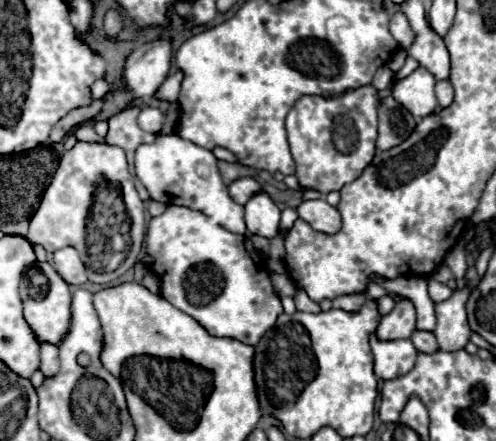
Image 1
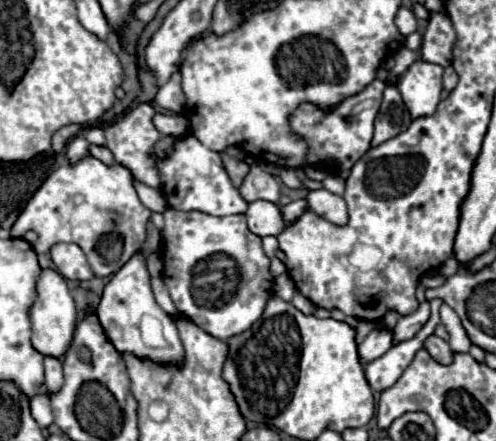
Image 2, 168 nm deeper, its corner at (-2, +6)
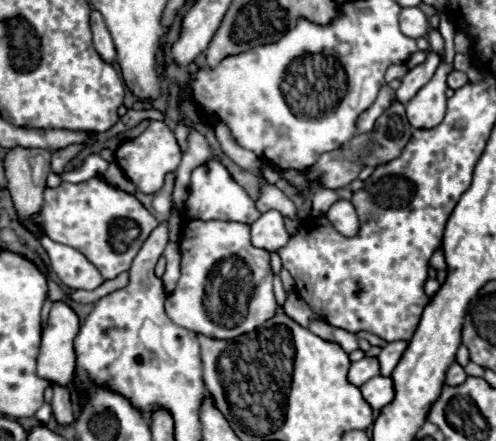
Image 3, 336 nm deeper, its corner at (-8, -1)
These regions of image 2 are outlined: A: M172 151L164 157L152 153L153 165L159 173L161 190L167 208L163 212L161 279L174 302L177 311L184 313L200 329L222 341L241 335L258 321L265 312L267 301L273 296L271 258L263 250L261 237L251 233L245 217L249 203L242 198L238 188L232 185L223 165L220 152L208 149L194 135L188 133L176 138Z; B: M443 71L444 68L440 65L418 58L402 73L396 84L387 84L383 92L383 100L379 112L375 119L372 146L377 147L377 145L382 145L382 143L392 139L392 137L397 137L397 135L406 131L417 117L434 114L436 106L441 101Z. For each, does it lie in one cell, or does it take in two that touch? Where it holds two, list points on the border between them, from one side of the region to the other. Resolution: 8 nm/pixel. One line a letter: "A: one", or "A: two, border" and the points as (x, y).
A: two, border (167, 206), (180, 210), (201, 210), (207, 214), (215, 215), (244, 214)
B: two, border (395, 84), (409, 115), (413, 119)

